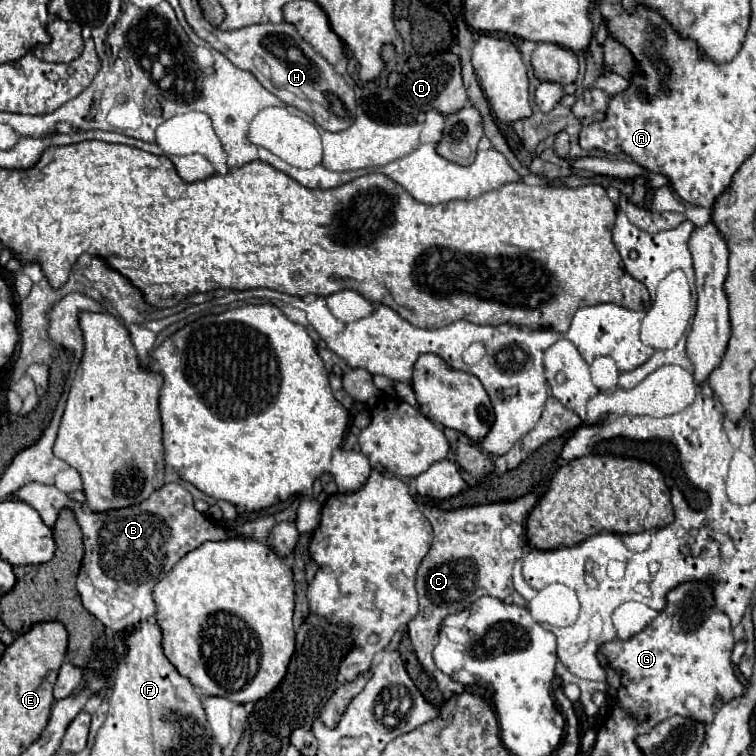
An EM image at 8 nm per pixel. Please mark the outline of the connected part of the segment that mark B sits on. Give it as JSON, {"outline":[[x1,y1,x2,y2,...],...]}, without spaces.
{"outline":[[25,484,9,498,21,500,35,508,45,526,51,526,51,516,55,518,65,506,75,512,85,544,85,556,77,574,77,590,83,606,113,632,155,614,155,602,151,596,153,586,161,582,185,554,199,548,207,540,217,542,227,538,223,528,215,526,205,514,193,508,193,498,181,484,165,484,145,502,109,512,83,510,77,502,69,500,67,494,47,484]]}

